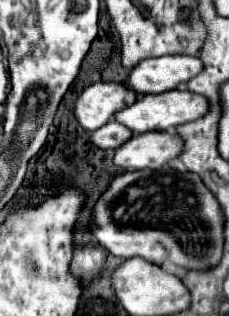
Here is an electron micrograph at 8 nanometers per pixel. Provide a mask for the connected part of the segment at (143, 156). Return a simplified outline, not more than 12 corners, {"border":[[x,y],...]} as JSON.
{"border":[[176,132],[134,134],[114,154],[124,170],[158,170],[182,152]]}

